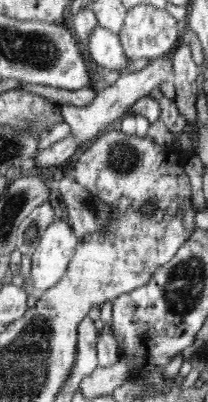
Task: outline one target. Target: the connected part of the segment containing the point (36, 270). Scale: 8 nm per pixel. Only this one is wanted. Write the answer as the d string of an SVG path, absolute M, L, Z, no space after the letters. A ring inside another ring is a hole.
M57 217L44 231L31 255L30 284L42 292L60 281L76 251L78 238L69 225L70 222Z

